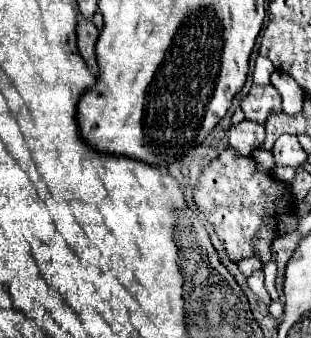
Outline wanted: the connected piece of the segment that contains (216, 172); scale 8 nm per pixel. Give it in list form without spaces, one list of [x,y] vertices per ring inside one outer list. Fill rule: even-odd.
[[[228,149],[204,169],[194,189],[194,201],[216,229],[220,241],[226,247],[226,253],[234,261],[254,255],[250,241],[260,229],[262,217],[274,217],[280,221],[288,213],[294,213],[294,203],[282,197],[282,187],[278,181],[274,181],[272,175],[256,171],[252,157],[232,157]]]

